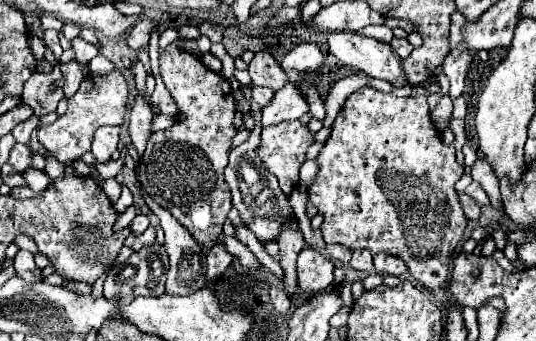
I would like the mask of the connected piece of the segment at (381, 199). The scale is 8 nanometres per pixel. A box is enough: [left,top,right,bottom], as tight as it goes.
[308,87,466,301]

